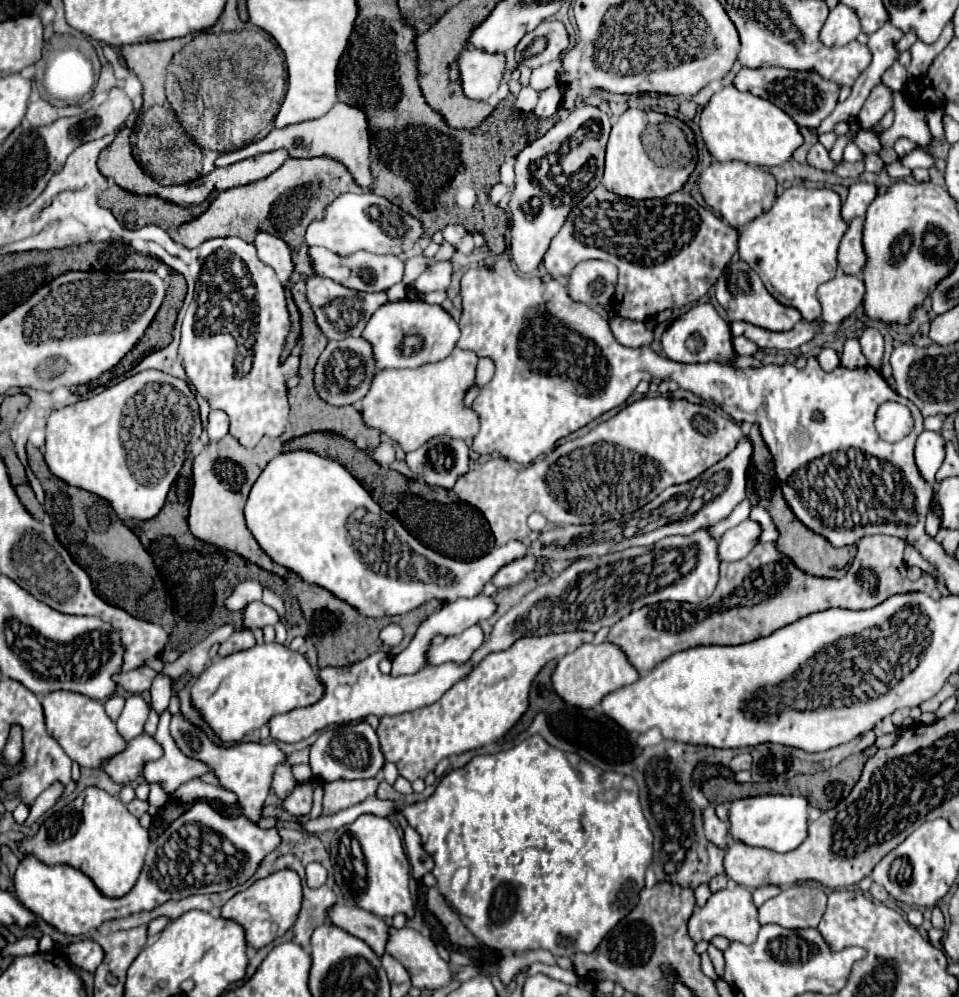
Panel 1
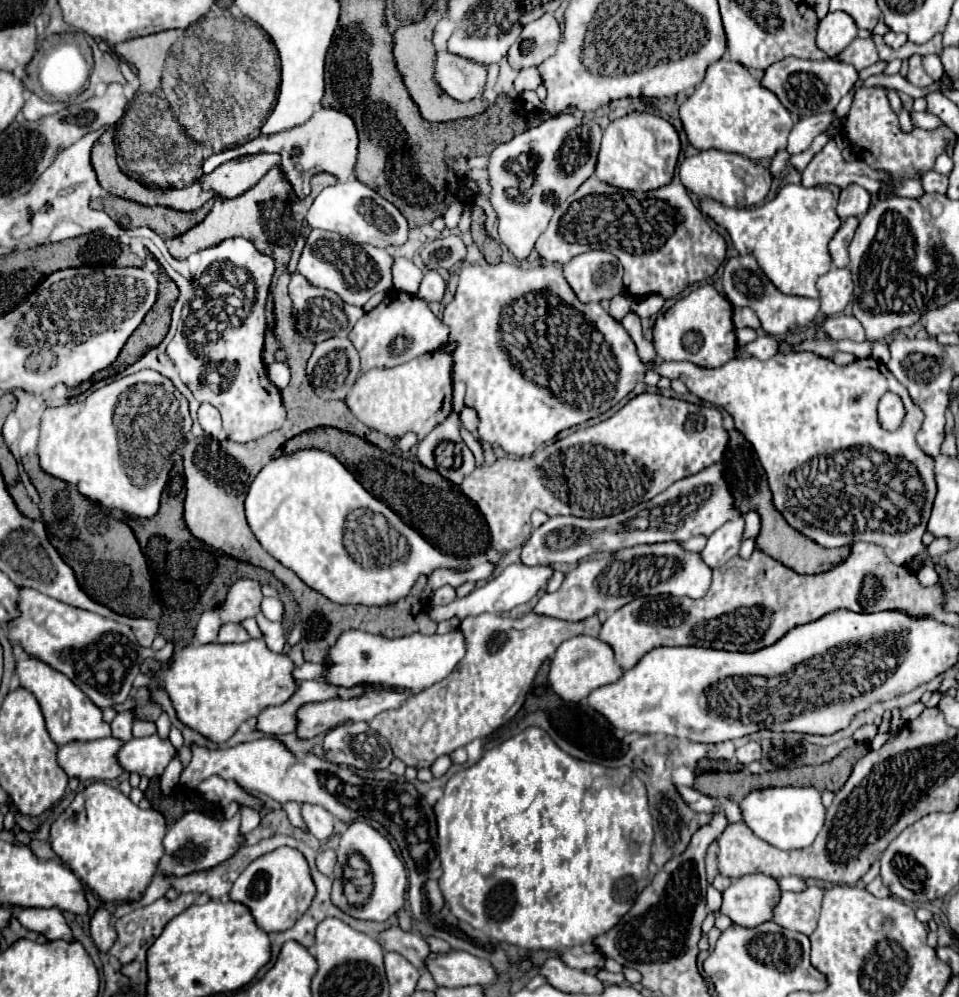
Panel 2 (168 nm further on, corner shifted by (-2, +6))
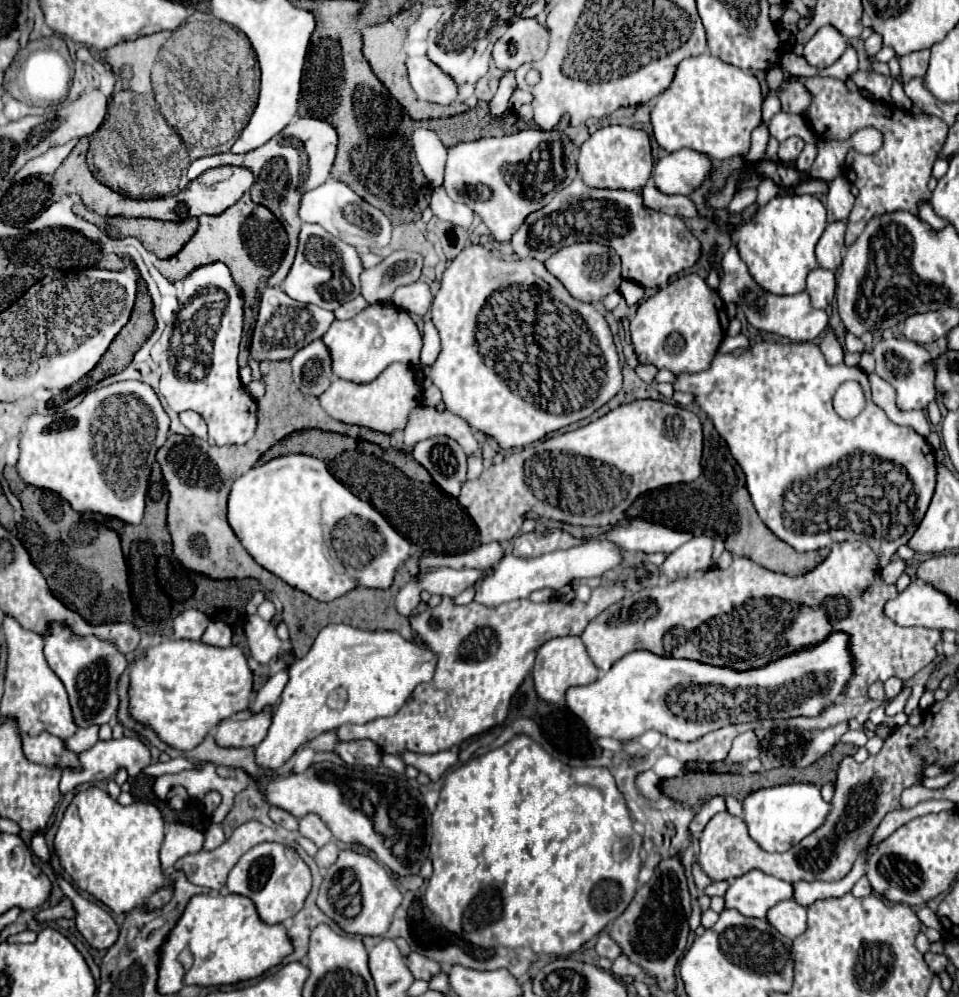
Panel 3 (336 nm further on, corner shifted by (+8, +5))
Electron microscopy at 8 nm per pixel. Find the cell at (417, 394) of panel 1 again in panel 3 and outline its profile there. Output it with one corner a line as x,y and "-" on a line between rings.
393,363
373,383
367,385
357,385
345,379
333,379
329,389
319,395
319,403
325,413
337,421
369,427
381,433
393,433
397,429
405,429
407,415
421,403
421,387
411,365

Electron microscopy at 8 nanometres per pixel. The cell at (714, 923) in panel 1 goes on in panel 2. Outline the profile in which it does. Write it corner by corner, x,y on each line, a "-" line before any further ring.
749,874
731,882
723,892
723,904
715,916
727,914
733,924
755,928
771,920
771,910
779,898
777,880
765,874

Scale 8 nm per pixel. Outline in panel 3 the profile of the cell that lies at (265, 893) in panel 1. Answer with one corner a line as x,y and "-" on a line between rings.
259,843
233,867
227,879
227,889
253,899
259,917
265,923
283,923
301,911
303,901
311,891
311,871
293,847
281,843

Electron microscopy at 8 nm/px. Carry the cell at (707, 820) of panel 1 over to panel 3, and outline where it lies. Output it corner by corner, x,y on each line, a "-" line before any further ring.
643,771
637,775
637,787
647,795
647,797
661,797
659,791
659,777
653,771

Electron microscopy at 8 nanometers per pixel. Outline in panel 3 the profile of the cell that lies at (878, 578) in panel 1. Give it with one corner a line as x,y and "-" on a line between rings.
841,541
833,543
831,553
823,563
801,577
773,573
751,559
733,557
733,563
725,571
711,567
701,579
685,577
659,587
645,587
607,607
601,615
589,621
581,641
585,643
587,653
599,671
607,671
623,655
637,649
663,657
693,659
715,667
747,671
753,667
765,667
765,663
781,659
781,655
789,655
789,651
813,647
813,643
827,639
831,631
845,631
849,635
849,651
853,655
855,667
853,679
847,683
845,697
863,697
867,695
867,687
871,683
885,681
893,675
907,681
937,657
935,643
941,641
941,631
895,625
883,613
885,601
893,597
897,597
897,589
895,585
885,585
877,575
877,555
871,551
871,547
861,541

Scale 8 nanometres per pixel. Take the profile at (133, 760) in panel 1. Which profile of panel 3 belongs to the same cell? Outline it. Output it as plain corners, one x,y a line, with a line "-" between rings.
41,733
41,735
21,735
21,747
23,747
23,755
33,761
33,763
41,763
41,765
59,765
59,767
79,767
77,755
69,749
63,747
63,741
55,735
49,733

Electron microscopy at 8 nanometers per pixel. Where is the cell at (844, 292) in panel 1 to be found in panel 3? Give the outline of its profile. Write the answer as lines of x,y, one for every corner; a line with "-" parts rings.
821,267
813,269
807,275
807,293
813,307
825,309
835,297
835,273

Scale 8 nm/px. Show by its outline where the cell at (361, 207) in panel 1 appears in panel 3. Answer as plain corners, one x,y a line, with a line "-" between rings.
329,179
323,185
315,187
313,191
307,191
301,199
299,207
299,217
305,223
315,223
321,225
325,231
331,235
339,237
341,241
353,245
353,247
369,247
369,249
383,249
391,241
391,223
389,219
363,201
357,193
353,193
345,183
337,179

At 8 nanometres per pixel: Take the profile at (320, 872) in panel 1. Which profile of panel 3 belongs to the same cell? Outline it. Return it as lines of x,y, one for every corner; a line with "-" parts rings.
335,841
327,843
327,845
321,847
321,849
317,851
317,855
315,855
317,865
319,865
319,867
331,867
331,865
337,861
339,851
341,851
341,849
339,849
339,845
337,845

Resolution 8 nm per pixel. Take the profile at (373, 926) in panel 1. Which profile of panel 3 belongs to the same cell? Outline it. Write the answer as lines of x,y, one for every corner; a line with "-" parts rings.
411,953
407,957
407,967
411,969
415,979
423,979
423,981
431,981
433,975
445,971
437,961
431,961
431,959
427,959
427,957
419,955
419,953

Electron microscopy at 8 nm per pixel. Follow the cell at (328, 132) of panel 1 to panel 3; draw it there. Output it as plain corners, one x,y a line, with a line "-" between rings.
301,117
293,123
289,123
279,135
269,139
265,145
261,145
261,147
257,147
257,149
253,149
245,155
219,153
219,155
201,157
201,159
193,161
189,171
187,171
187,179
193,181
201,173
205,173
207,169
223,167
223,165
247,167
255,175
255,183
249,191
253,203
261,203
263,207
269,207
269,211
273,211
273,215
277,215
277,219
283,219
281,225
285,227
285,231
289,235
289,249
285,253
285,259
279,265
279,269
267,281
269,287
277,287
287,277
287,273
293,265
293,259
295,259
295,251
297,251
297,237
299,237
299,229
301,229
301,219
297,215
297,211
299,211
297,203
301,201
301,195
305,191
319,187
321,183
327,181
331,165
335,161
335,153
337,153
337,133
335,133
335,129
325,121
319,121
319,119
313,119
313,117

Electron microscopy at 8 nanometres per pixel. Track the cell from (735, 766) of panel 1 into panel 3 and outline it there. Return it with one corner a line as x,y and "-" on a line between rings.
745,731
745,733
741,733
741,735
737,735
733,739
725,763
727,765
743,763
743,761
749,761
749,759
753,759
757,755
759,755
759,741
757,741
755,733
753,731

